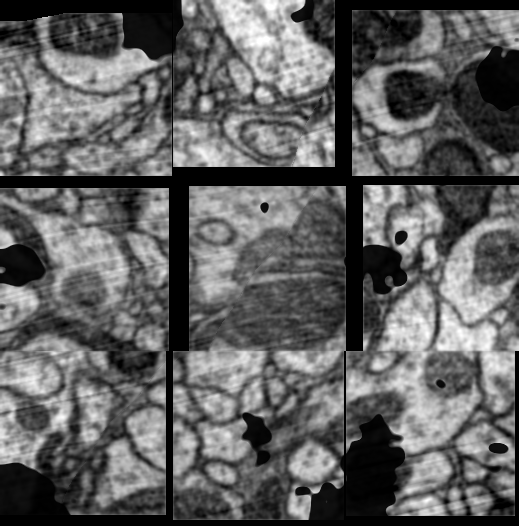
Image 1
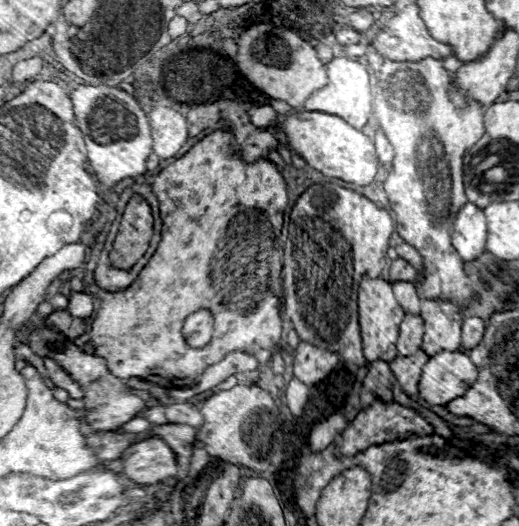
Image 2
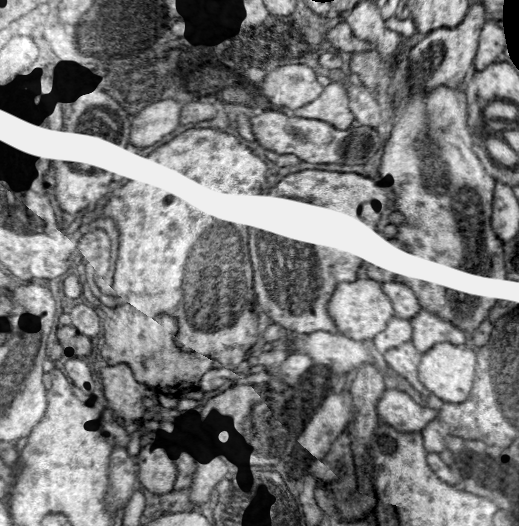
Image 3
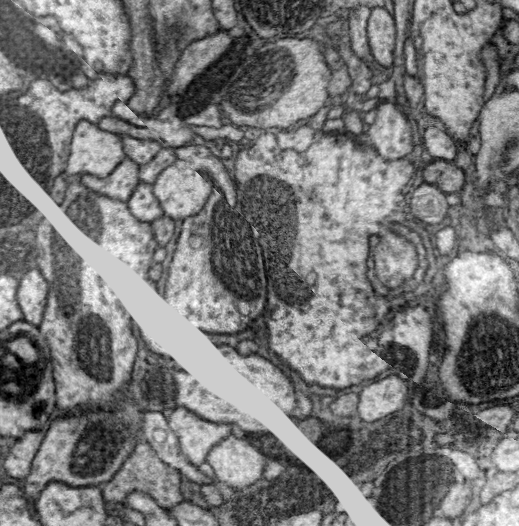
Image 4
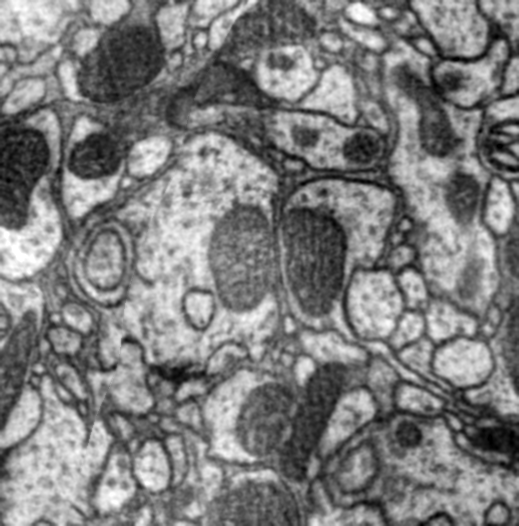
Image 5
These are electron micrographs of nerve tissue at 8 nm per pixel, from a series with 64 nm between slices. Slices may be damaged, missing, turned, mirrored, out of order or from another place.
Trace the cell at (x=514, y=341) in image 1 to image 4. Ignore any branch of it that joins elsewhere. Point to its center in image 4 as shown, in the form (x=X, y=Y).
(x=211, y=497)

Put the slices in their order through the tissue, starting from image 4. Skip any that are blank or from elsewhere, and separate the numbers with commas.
4, 3, 5, 2, 1

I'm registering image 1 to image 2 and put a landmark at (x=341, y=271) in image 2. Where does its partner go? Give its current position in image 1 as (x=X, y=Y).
(x=289, y=331)

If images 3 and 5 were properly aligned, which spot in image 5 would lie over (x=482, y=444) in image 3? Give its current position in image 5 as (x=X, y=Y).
(x=506, y=422)

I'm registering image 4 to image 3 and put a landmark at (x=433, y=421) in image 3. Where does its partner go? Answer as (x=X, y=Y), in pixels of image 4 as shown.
(x=107, y=105)

